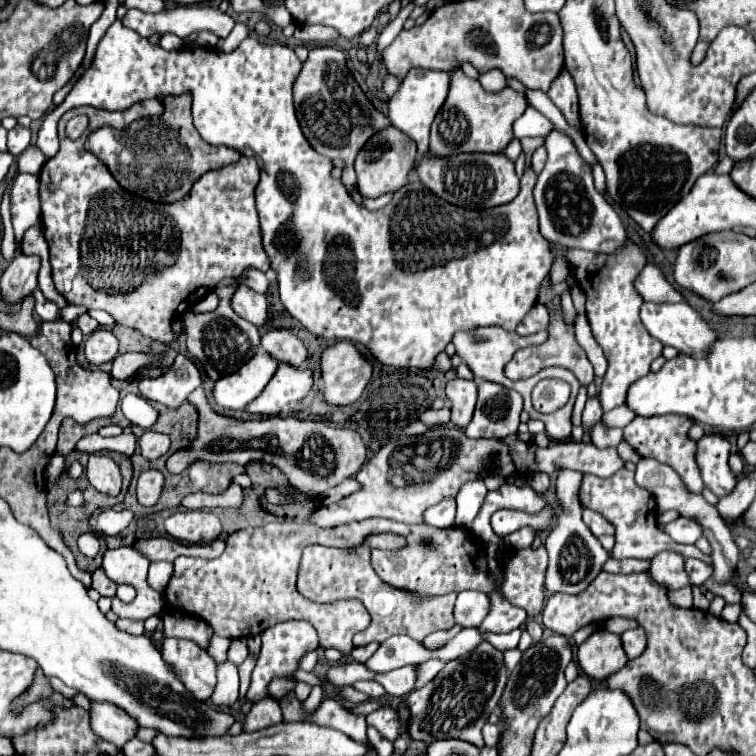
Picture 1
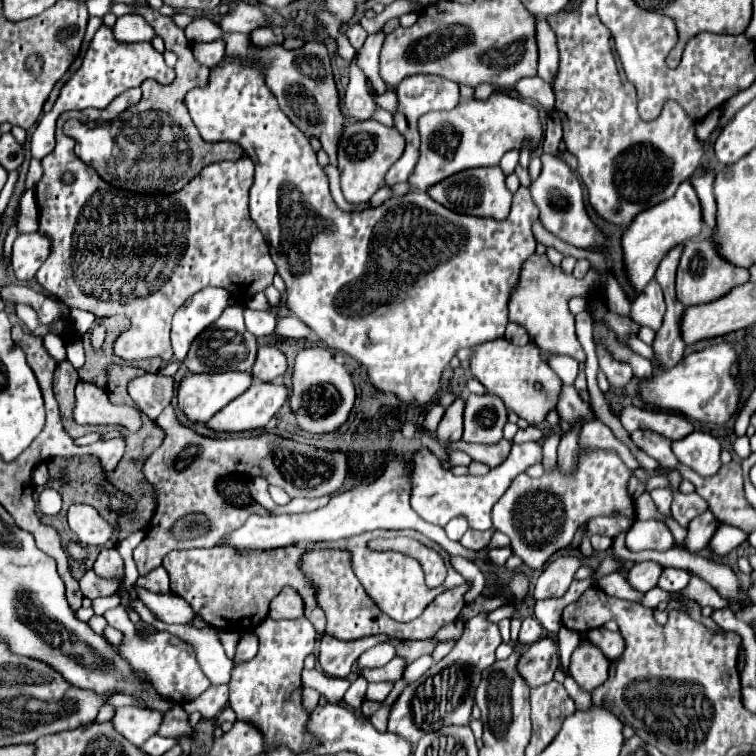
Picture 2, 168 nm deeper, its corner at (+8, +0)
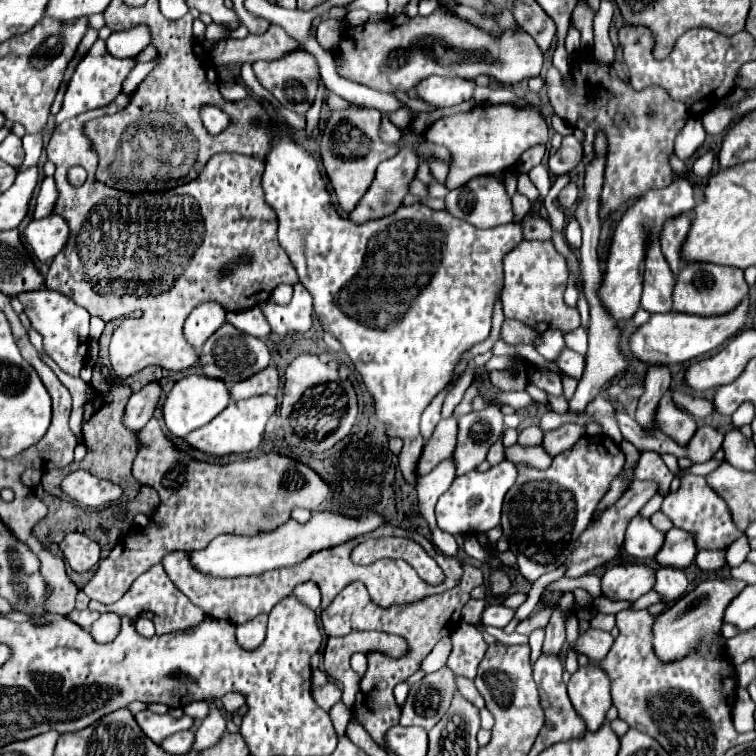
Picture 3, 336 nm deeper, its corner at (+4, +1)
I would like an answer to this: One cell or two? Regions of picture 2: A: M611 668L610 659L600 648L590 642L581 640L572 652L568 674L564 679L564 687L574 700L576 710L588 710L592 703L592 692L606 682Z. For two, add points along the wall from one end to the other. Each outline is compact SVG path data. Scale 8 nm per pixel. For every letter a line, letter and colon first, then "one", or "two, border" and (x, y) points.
A: two, border (568, 672), (582, 689), (590, 693)

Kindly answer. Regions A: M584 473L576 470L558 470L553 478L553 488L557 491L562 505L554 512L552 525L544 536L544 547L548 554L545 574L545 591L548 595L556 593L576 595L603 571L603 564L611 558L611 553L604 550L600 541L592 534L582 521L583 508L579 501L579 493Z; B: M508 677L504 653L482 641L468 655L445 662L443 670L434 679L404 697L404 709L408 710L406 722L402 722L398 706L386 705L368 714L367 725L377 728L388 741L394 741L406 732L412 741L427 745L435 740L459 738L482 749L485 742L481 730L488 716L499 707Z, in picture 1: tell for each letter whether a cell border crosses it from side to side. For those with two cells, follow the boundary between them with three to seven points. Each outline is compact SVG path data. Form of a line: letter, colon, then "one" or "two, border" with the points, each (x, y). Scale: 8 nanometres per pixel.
A: one
B: one

